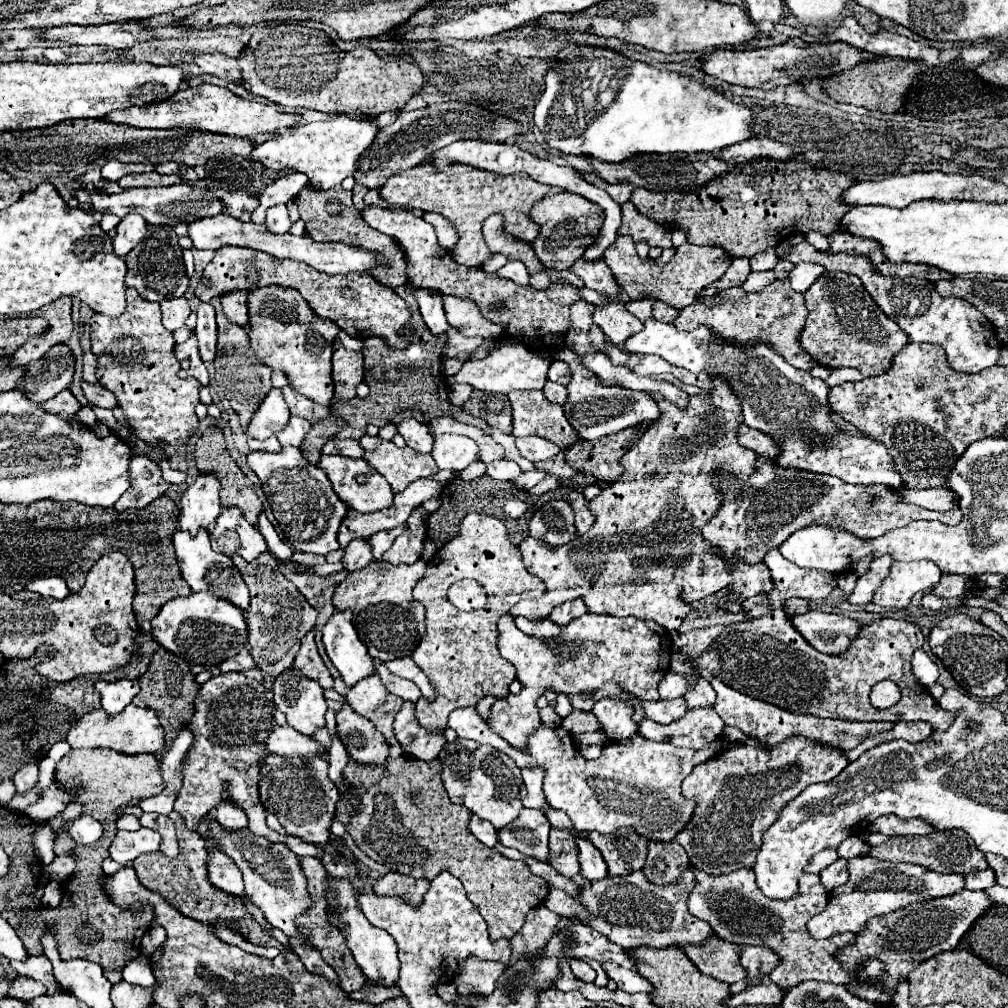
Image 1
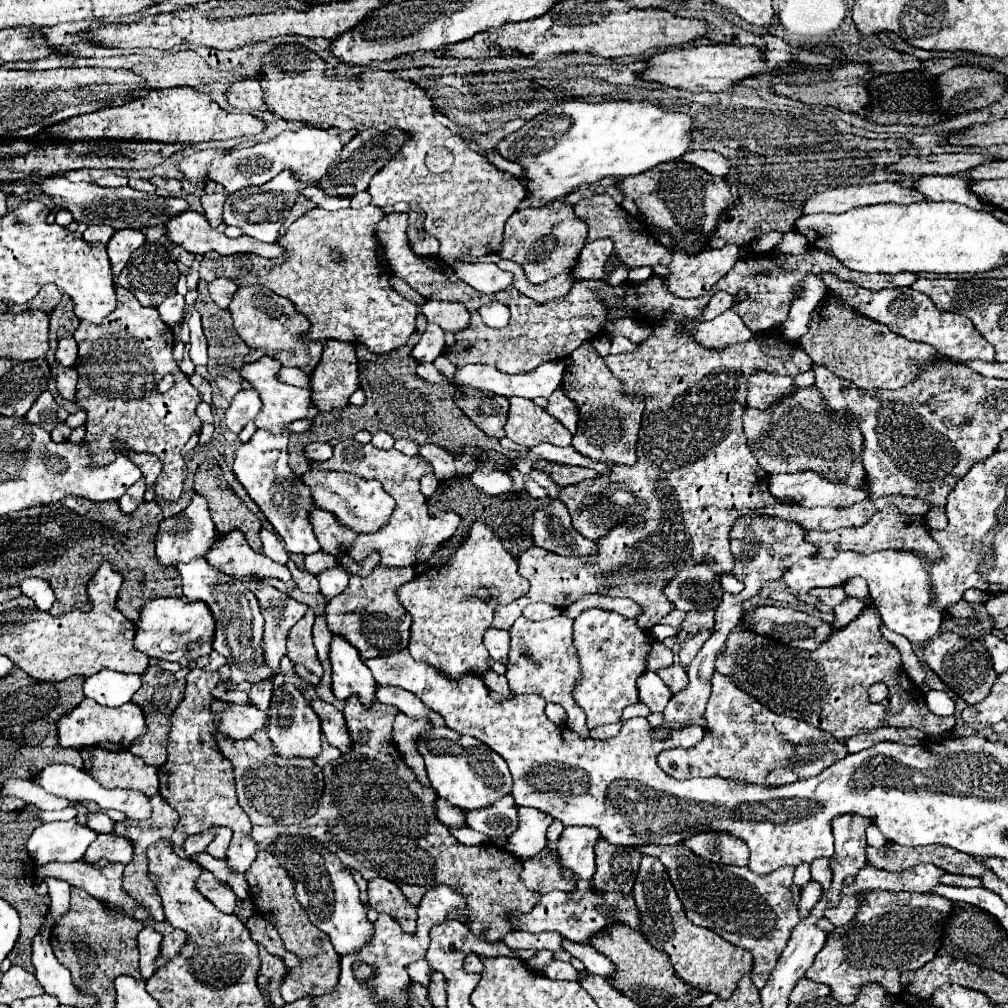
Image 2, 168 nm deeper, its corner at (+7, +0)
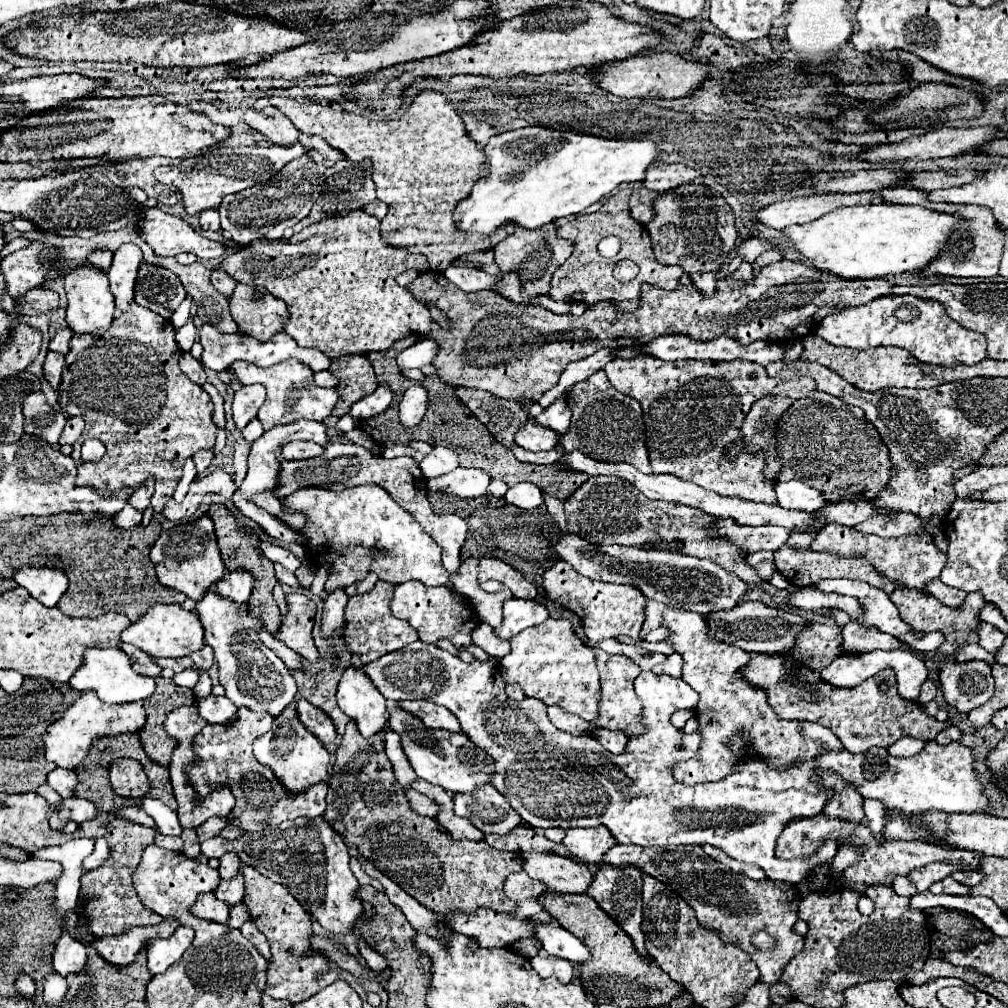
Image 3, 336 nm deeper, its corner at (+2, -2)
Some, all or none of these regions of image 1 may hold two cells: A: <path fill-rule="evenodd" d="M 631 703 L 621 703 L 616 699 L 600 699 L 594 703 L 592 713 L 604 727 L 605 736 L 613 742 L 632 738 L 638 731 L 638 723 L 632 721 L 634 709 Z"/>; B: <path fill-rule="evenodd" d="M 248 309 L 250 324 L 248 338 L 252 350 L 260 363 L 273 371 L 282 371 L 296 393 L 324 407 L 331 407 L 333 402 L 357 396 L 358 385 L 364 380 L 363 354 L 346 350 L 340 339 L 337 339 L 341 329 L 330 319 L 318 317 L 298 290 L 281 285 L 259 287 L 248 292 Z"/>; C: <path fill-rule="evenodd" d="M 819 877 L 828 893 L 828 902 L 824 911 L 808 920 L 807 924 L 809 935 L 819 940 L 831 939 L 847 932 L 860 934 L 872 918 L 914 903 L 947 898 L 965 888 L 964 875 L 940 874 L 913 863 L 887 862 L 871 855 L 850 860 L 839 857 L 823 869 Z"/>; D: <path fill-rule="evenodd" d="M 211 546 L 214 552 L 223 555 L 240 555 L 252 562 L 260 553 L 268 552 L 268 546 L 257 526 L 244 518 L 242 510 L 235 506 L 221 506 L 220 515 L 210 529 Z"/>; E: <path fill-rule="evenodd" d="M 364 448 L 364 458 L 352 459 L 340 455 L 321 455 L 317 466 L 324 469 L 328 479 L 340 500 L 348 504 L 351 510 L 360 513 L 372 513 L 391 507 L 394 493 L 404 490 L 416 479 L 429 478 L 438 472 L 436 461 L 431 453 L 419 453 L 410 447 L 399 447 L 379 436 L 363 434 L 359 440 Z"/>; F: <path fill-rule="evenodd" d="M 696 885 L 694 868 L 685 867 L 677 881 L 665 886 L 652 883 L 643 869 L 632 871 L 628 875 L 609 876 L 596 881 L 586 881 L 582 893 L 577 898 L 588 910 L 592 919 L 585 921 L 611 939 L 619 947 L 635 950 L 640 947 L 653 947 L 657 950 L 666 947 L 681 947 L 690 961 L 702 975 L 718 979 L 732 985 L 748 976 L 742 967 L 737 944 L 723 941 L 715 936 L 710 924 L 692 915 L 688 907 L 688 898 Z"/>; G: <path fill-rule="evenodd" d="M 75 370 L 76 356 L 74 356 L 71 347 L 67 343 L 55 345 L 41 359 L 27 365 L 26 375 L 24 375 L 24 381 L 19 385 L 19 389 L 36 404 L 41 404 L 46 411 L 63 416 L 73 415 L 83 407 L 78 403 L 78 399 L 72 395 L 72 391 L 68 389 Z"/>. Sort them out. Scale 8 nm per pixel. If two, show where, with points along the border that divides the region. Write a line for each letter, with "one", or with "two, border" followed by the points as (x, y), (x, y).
A: one
B: two, border (336, 337), (332, 344), (330, 358), (333, 401)
C: two, border (848, 860), (847, 881), (837, 886), (828, 894)
D: one
E: two, border (362, 458), (384, 477), (393, 493)
F: two, border (715, 936), (704, 945), (695, 946), (687, 944), (681, 947)
G: two, border (67, 388), (60, 390), (40, 403)

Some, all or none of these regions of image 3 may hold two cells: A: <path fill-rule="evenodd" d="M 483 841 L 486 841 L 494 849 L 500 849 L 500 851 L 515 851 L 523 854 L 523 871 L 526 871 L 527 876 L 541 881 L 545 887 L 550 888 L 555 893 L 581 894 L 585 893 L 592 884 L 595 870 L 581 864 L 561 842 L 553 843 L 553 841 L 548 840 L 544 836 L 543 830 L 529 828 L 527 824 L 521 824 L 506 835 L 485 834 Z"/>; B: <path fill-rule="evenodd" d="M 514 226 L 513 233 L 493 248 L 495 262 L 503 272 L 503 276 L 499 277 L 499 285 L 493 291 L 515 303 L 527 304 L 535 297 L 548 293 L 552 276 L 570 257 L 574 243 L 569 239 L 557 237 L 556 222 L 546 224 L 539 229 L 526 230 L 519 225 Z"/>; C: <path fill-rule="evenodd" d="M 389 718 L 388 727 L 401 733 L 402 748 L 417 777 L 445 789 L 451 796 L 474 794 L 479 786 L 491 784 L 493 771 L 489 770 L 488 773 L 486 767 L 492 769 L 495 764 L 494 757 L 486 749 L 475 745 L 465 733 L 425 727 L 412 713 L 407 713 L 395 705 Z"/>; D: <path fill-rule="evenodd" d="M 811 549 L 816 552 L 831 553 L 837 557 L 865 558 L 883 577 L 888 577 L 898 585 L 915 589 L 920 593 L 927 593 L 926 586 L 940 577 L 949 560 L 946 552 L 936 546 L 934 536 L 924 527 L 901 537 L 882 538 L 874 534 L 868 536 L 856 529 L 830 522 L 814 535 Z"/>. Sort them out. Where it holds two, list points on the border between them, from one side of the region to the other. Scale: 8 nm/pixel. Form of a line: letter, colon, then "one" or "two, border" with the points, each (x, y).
A: two, border (523, 854), (526, 851), (545, 849), (576, 860)
B: one
C: one
D: one

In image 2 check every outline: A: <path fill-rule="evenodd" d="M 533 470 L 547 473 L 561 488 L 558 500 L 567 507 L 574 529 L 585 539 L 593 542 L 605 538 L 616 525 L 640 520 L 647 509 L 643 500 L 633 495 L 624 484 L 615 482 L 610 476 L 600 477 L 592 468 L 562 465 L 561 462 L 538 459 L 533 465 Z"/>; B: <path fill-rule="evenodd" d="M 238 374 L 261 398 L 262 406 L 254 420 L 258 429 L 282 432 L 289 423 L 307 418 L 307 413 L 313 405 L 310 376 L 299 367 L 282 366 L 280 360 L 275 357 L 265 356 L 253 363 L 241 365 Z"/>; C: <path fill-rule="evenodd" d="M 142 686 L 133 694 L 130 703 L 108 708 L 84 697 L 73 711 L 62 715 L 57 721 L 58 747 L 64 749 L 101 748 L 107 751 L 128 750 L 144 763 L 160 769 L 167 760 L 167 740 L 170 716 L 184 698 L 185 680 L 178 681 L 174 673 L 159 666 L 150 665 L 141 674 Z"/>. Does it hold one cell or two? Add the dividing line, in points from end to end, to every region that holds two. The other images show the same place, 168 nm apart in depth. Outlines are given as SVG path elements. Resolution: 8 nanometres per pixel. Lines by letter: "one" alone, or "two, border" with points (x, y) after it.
A: two, border (597, 476), (575, 481), (561, 488)
B: two, border (282, 366), (279, 369), (278, 377), (283, 382), (309, 388)
C: two, border (131, 702), (134, 702), (139, 707), (144, 716), (145, 731), (129, 745), (128, 750)

